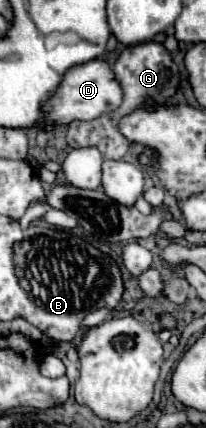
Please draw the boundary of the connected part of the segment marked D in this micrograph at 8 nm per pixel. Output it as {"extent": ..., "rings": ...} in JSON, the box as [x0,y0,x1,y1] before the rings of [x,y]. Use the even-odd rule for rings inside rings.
{"extent":[41,59,123,129],"rings":[[[93,59],[89,63],[83,63],[83,65],[69,69],[63,75],[59,89],[45,103],[47,119],[41,125],[41,129],[53,129],[55,125],[67,125],[75,119],[83,119],[83,121],[97,119],[103,113],[115,111],[121,105],[121,101],[123,101],[123,89],[121,89],[119,79],[113,73],[113,67],[103,59]]]}

